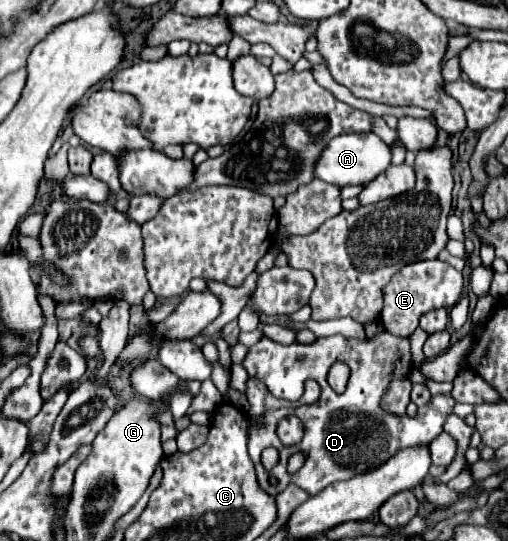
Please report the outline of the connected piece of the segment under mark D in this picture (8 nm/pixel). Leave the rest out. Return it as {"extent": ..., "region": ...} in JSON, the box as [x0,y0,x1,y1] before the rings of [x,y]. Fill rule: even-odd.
{"extent":[244,331,456,497],"region":[[[386,331],[366,341],[332,335],[332,337],[320,337],[310,345],[302,345],[297,341],[290,345],[280,345],[268,337],[262,337],[256,345],[250,347],[244,359],[244,367],[252,379],[266,383],[266,387],[270,389],[274,397],[298,401],[303,394],[306,379],[316,379],[322,387],[320,399],[314,405],[306,405],[306,407],[302,405],[294,409],[274,409],[262,415],[262,427],[250,425],[250,431],[248,431],[250,457],[256,465],[258,483],[268,495],[276,497],[290,483],[302,487],[310,495],[316,495],[330,483],[350,479],[356,473],[362,473],[370,467],[376,467],[378,463],[384,463],[398,449],[430,443],[438,433],[442,433],[444,421],[450,415],[454,415],[456,401],[452,393],[432,395],[430,403],[418,407],[416,417],[408,417],[408,415],[396,417],[380,409],[380,399],[386,387],[389,387],[393,373],[396,379],[402,379],[411,368],[411,351],[408,341],[406,339],[394,341],[394,337],[396,335],[390,335]],[[386,343],[392,343],[392,345],[386,345]],[[394,343],[400,343],[400,345],[394,345]],[[336,361],[342,361],[350,367],[350,379],[342,395],[334,393],[334,389],[326,381],[328,371]],[[288,415],[296,415],[298,419],[302,419],[302,425],[304,425],[302,441],[292,447],[286,447],[276,435],[278,421]],[[266,447],[276,447],[280,451],[280,463],[270,473],[260,463],[260,453]],[[296,451],[304,451],[306,461],[300,471],[290,475],[286,471],[286,463],[288,463],[288,457]],[[270,475],[278,479],[276,487],[268,485]]]}

